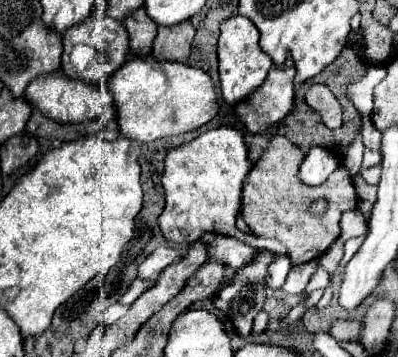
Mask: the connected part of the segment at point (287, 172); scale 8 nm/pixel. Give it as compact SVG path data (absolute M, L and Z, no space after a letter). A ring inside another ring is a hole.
M284 136L270 140L270 146L260 156L260 160L250 170L244 192L242 192L242 210L240 216L250 228L250 234L256 238L274 238L288 248L288 256L294 264L304 264L324 254L324 250L340 236L340 216L346 210L358 208L358 194L354 188L354 176L341 160L330 178L320 186L304 186L296 172L304 158L304 152L296 148ZM316 198L326 198L330 202L324 216L312 216L310 204Z

